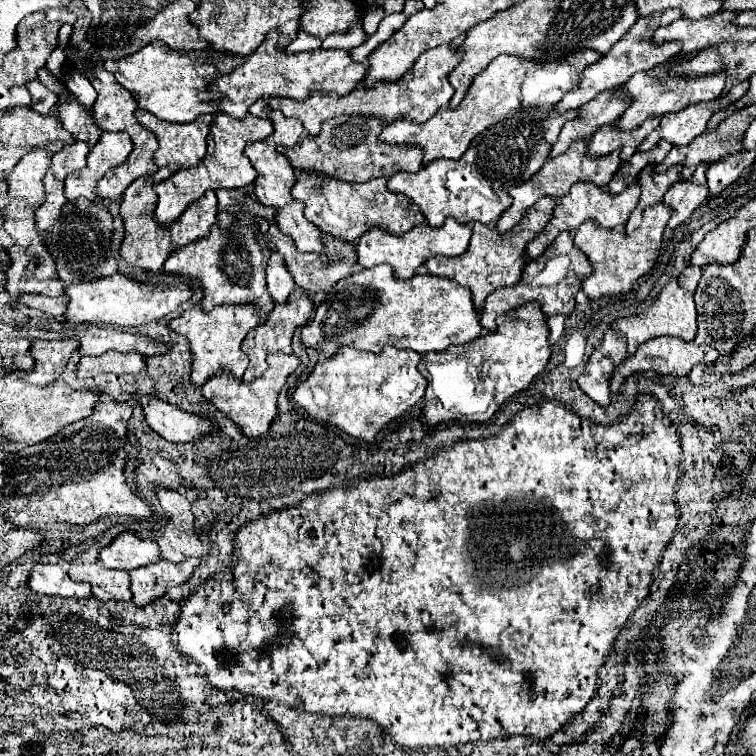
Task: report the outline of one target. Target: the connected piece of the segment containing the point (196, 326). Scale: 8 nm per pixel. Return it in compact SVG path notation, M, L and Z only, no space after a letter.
M196 304L196 306L184 310L178 318L170 320L168 328L174 330L176 334L184 336L190 344L190 352L192 352L190 382L198 388L212 376L218 376L224 372L230 372L236 380L240 380L248 366L248 358L240 350L240 344L246 338L246 334L252 328L256 328L264 318L266 318L266 314L258 316L256 306L224 306L224 308L214 308L212 312L204 314L200 304Z

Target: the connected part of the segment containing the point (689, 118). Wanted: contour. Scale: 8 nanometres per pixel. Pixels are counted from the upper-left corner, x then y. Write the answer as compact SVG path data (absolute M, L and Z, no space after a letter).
M748 80L736 84L724 98L716 98L708 104L692 104L692 108L684 108L684 112L676 112L672 116L664 116L660 120L660 126L638 146L640 152L652 150L658 146L660 140L668 140L672 146L686 146L696 136L700 136L706 130L706 124L710 116L732 102L740 100L748 90Z

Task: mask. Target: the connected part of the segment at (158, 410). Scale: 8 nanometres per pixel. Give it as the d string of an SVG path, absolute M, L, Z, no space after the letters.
M152 394L136 396L136 400L140 402L146 422L152 426L152 430L156 430L162 438L170 442L184 444L214 430L214 426L208 420L194 416L190 412L184 412L160 400L158 396L152 396Z

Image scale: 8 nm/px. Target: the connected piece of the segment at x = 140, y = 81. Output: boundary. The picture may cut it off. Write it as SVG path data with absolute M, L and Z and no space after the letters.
M156 40L144 46L132 56L118 60L106 60L104 68L114 74L118 84L132 92L138 106L152 112L160 120L168 122L192 122L204 112L216 112L216 96L208 92L208 86L222 74L232 72L246 58L216 54L212 50L172 50L164 42Z

